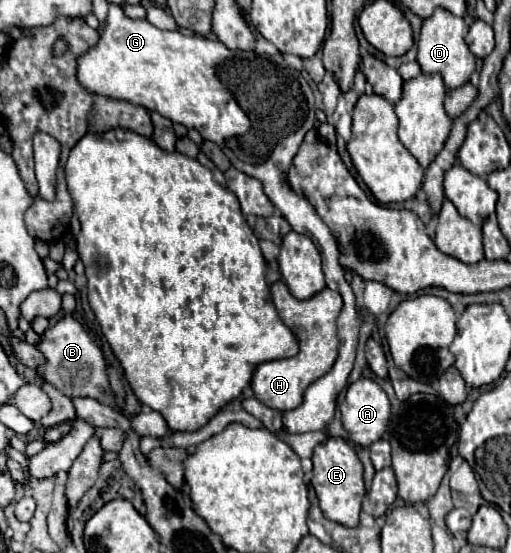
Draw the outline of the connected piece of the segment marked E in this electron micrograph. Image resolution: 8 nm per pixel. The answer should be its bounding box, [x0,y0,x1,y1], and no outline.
[312,438,364,526]

